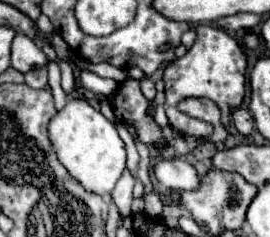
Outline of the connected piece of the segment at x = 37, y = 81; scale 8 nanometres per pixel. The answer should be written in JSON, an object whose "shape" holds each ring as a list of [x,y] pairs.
{"shape":[[[37,68],[24,74],[25,83],[33,89],[42,89],[48,85],[48,70]]]}

